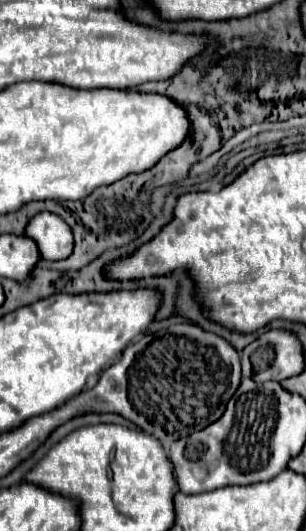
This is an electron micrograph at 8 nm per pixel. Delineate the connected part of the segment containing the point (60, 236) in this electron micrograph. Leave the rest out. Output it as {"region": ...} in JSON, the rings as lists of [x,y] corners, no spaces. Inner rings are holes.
{"region":[[[35,214],[25,234],[35,240],[43,260],[63,260],[71,256],[73,238],[71,228],[57,214]]]}

